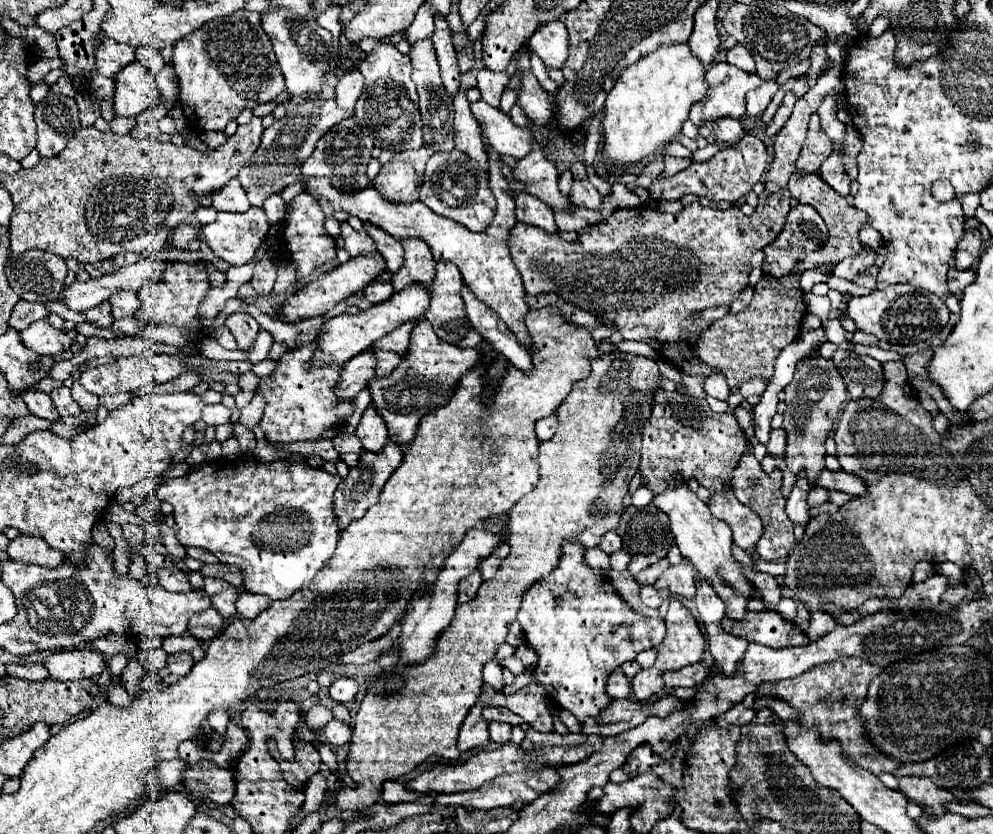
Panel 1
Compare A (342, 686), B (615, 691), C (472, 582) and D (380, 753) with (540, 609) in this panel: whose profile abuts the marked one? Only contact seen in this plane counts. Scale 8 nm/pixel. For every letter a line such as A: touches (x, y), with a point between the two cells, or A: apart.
A: apart
B: touches (606, 684)
C: apart
D: touches (551, 571)

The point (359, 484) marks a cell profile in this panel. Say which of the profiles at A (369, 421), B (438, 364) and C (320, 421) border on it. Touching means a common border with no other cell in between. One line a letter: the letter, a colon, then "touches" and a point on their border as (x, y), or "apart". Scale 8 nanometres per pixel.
A: touches (379, 451)
B: touches (393, 441)
C: apart

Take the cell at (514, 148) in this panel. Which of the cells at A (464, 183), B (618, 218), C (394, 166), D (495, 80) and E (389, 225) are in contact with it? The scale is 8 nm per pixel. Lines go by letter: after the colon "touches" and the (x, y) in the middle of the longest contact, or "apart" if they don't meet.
A: apart
B: apart
C: apart
D: touches (489, 103)
E: touches (492, 145)

